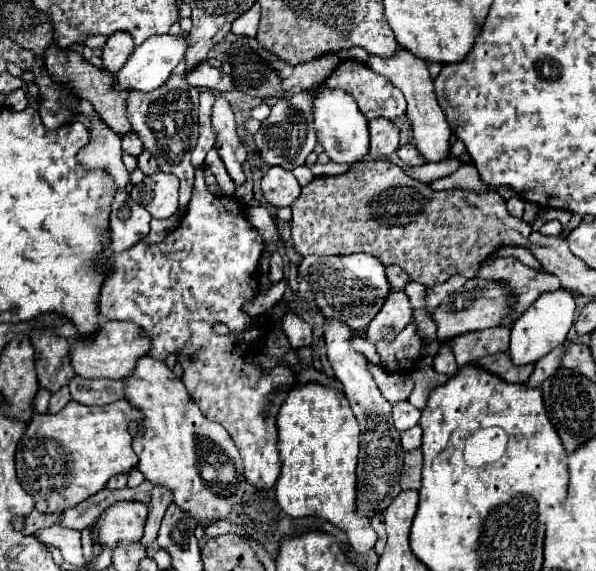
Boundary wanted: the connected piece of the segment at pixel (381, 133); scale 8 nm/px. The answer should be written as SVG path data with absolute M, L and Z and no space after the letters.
M377 118L369 122L369 136L371 136L371 146L369 146L369 158L387 158L399 148L399 128L385 118Z

